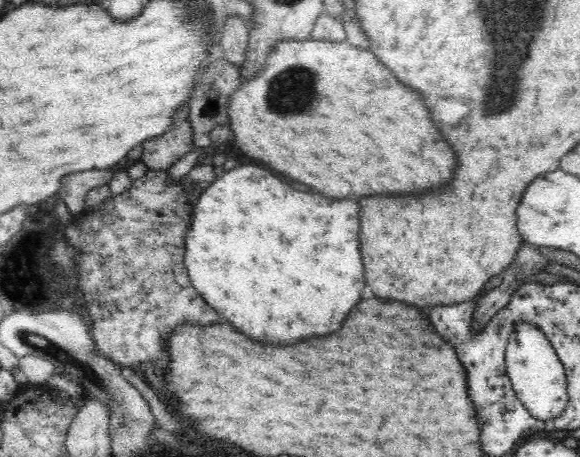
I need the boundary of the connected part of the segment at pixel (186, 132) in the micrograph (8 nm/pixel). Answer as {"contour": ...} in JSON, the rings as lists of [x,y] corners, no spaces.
{"contour":[[[185,105],[175,119],[175,127],[153,141],[143,143],[140,160],[149,170],[168,170],[171,165],[175,165],[181,157],[195,150],[193,144],[194,131],[189,121],[189,105]]]}

